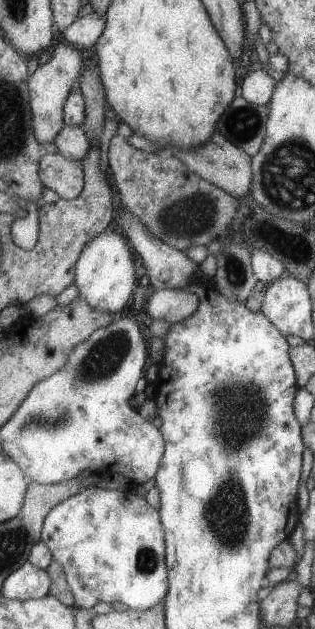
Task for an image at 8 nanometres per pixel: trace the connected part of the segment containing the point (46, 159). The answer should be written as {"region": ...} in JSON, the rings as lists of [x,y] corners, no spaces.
{"region":[[[43,152],[38,163],[39,177],[45,187],[56,191],[60,198],[77,198],[84,187],[84,168],[79,159],[67,159],[63,154]]]}

